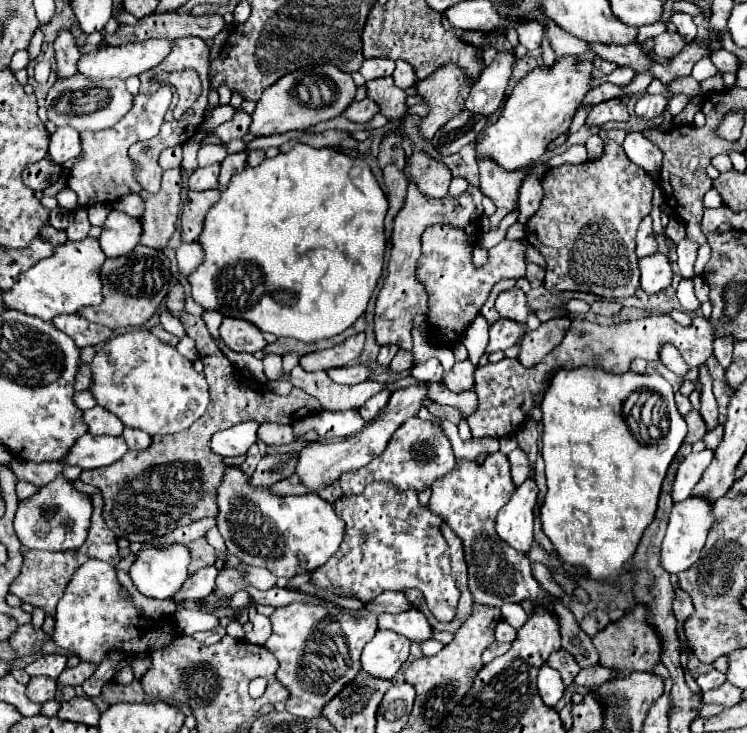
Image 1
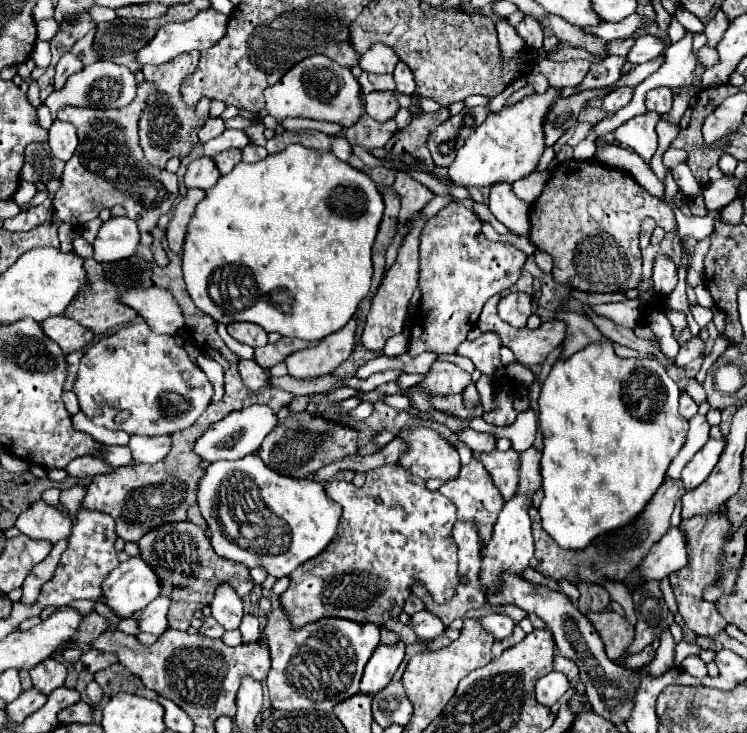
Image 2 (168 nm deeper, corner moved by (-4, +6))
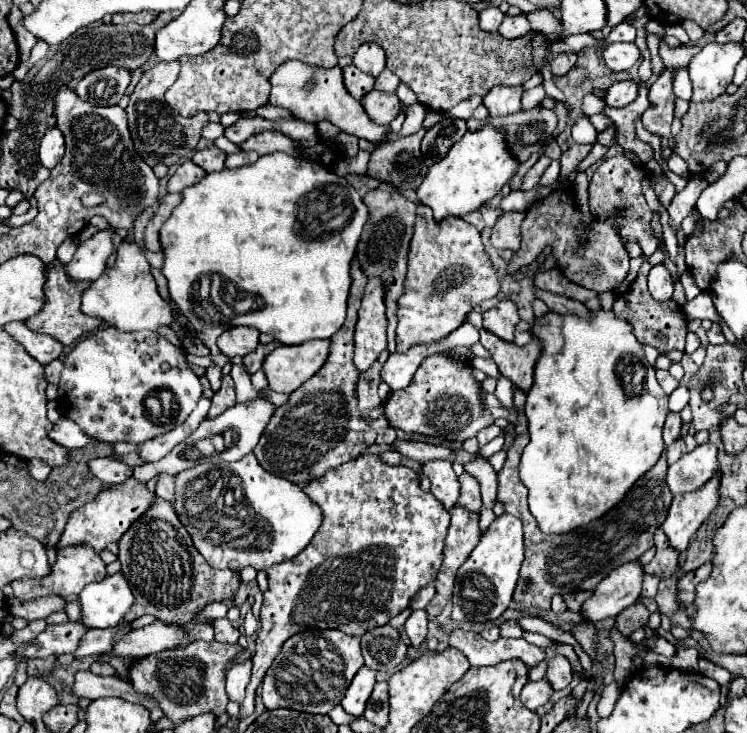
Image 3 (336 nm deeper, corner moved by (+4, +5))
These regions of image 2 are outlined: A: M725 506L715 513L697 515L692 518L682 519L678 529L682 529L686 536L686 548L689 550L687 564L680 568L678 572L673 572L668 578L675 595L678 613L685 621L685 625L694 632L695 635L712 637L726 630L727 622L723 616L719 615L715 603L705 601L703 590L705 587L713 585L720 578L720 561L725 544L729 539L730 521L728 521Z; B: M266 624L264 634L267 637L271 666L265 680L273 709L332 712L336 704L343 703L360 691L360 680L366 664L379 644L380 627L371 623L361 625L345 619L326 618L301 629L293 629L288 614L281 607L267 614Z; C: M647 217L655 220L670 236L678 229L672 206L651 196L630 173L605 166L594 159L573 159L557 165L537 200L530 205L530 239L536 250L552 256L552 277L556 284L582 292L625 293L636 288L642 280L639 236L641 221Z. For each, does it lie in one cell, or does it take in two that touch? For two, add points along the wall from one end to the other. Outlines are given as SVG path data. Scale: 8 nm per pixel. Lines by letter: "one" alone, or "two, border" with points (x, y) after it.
A: one
B: one
C: one

